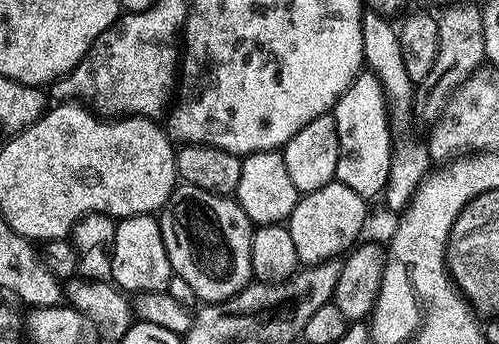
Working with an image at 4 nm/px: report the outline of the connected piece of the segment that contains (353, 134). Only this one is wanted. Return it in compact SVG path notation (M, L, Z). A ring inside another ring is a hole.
M369 69L362 70L339 97L331 114L339 137L336 182L347 185L347 189L355 189L359 197L373 201L376 195L378 198L384 192L395 150L393 135L389 132L389 100L380 75Z

